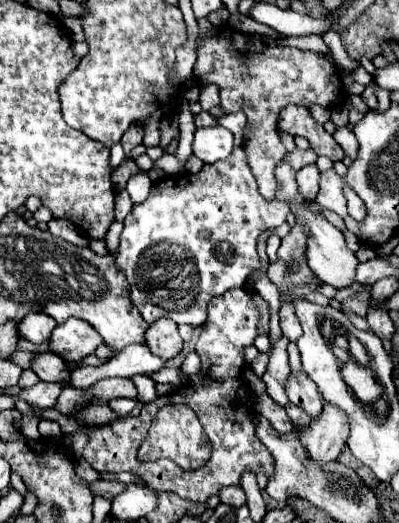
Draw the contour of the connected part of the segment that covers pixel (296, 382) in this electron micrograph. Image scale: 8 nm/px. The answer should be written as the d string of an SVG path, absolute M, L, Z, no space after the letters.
M291 371L285 379L285 393L291 403L303 407L309 415L313 415L313 419L319 417L323 399L319 399L319 391L317 391L315 383L311 383L307 373Z

